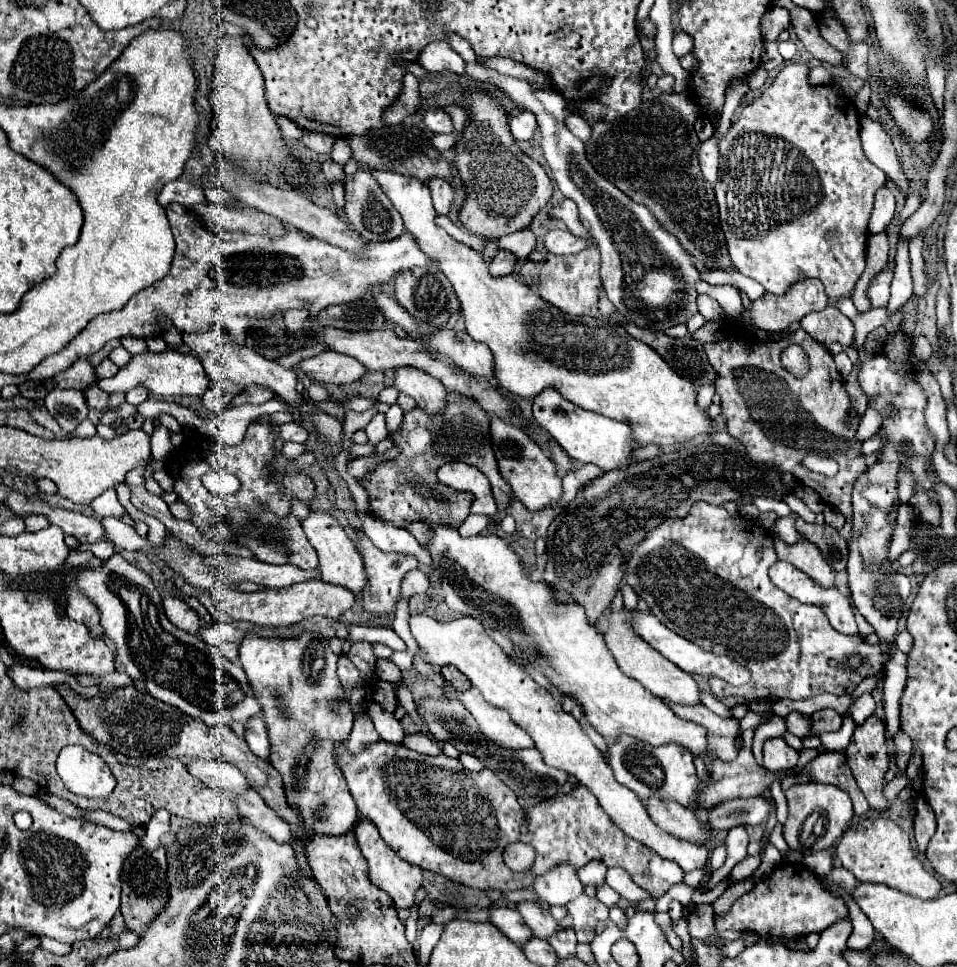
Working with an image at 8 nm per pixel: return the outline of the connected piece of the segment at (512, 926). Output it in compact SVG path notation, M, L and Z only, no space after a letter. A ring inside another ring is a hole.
M489 906L489 922L497 926L501 932L505 932L505 936L519 946L533 936L531 928L523 922L519 912L507 906Z

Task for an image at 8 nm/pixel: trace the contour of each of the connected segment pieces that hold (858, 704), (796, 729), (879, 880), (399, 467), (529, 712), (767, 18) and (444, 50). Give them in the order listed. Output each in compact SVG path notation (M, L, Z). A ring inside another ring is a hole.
M863 694L855 700L855 704L851 706L851 720L855 722L855 726L863 724L869 716L875 714L875 700L871 694Z
M789 712L787 716L785 716L785 726L787 726L787 730L789 732L793 732L795 736L799 736L799 738L803 738L803 736L807 736L809 734L809 730L811 730L811 724L809 724L809 716L805 716L805 714L799 714L799 712Z
M875 818L859 822L857 826L849 828L843 838L837 842L837 860L855 874L859 882L873 882L873 884L887 884L921 900L937 898L941 892L941 880L927 872L921 860L915 856L911 848L909 836L889 818Z
M449 394L445 414L429 416L423 410L413 408L405 412L399 430L391 432L389 436L393 444L399 448L397 458L379 462L373 474L369 472L365 478L359 480L359 484L369 494L369 512L375 514L377 518L391 522L397 528L405 528L411 522L425 522L429 526L447 522L451 526L459 526L469 516L473 494L451 490L449 486L437 480L439 466L451 460L475 466L489 478L491 494L499 510L511 504L511 486L499 474L497 460L493 456L491 438L489 438L489 418L487 418L487 412L477 402L467 400L461 394ZM415 484L433 488L437 494L443 496L445 502L435 500L431 496L419 496Z
M411 614L409 624L421 648L421 654L429 664L433 664L437 670L445 664L453 664L457 670L461 670L471 680L471 684L481 690L489 704L507 710L511 714L511 720L531 736L535 748L541 752L547 766L565 770L567 774L575 776L579 784L587 786L599 800L601 808L627 836L643 842L659 856L677 862L685 872L703 868L707 864L705 846L687 844L687 840L675 840L675 836L663 832L649 818L641 800L629 788L625 788L613 778L611 766L601 758L601 750L593 746L593 742L583 732L581 724L561 708L561 702L555 700L549 690L541 688L521 666L509 660L509 656L501 650L501 646L493 642L493 638L485 632L479 620L465 616L441 624L425 614Z
M771 6L769 12L763 16L761 20L761 32L763 32L763 38L767 42L771 40L777 40L779 34L783 30L789 28L789 12L779 8L779 6Z
M431 42L419 54L418 63L427 72L453 72L453 74L465 72L463 58L447 42Z

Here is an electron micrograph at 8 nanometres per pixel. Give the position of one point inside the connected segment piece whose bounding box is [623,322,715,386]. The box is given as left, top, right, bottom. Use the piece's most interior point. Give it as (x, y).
(686, 355)

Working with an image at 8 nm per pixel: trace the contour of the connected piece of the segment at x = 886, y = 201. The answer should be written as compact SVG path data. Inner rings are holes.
M883 186L883 188L879 188L875 192L875 208L871 212L869 232L871 234L885 232L887 224L893 218L893 212L895 212L895 196L893 196L893 192L887 186Z

